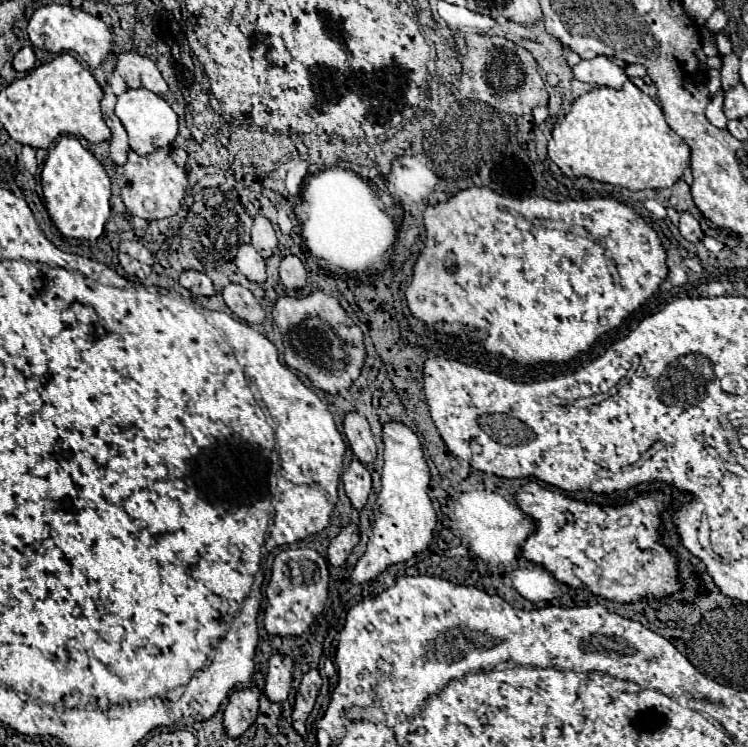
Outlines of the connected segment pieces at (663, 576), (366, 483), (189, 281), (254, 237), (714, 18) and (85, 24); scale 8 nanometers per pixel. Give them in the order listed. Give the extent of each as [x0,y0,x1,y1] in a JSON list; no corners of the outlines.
[[515,480,683,602],[343,460,371,510],[179,270,215,296],[251,216,279,258],[705,12,727,34],[27,4,111,68]]

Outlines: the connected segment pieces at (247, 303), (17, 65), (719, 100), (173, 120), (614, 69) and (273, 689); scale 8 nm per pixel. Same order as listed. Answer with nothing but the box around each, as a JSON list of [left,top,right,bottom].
[[223,284,265,324],[13,46,35,72],[707,90,727,128],[115,88,177,156],[571,56,627,88],[263,654,293,702]]

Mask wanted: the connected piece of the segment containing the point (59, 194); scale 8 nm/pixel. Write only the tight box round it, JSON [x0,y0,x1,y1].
[41,136,111,240]

